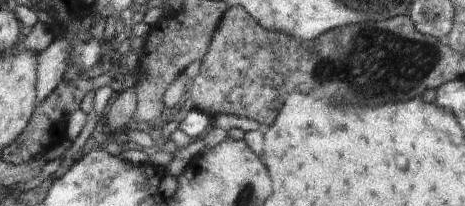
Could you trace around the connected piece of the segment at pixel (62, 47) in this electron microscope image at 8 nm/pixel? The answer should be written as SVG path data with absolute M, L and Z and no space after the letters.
M68 38L54 41L39 53L37 69L37 101L43 100L62 80L69 65L71 41Z

